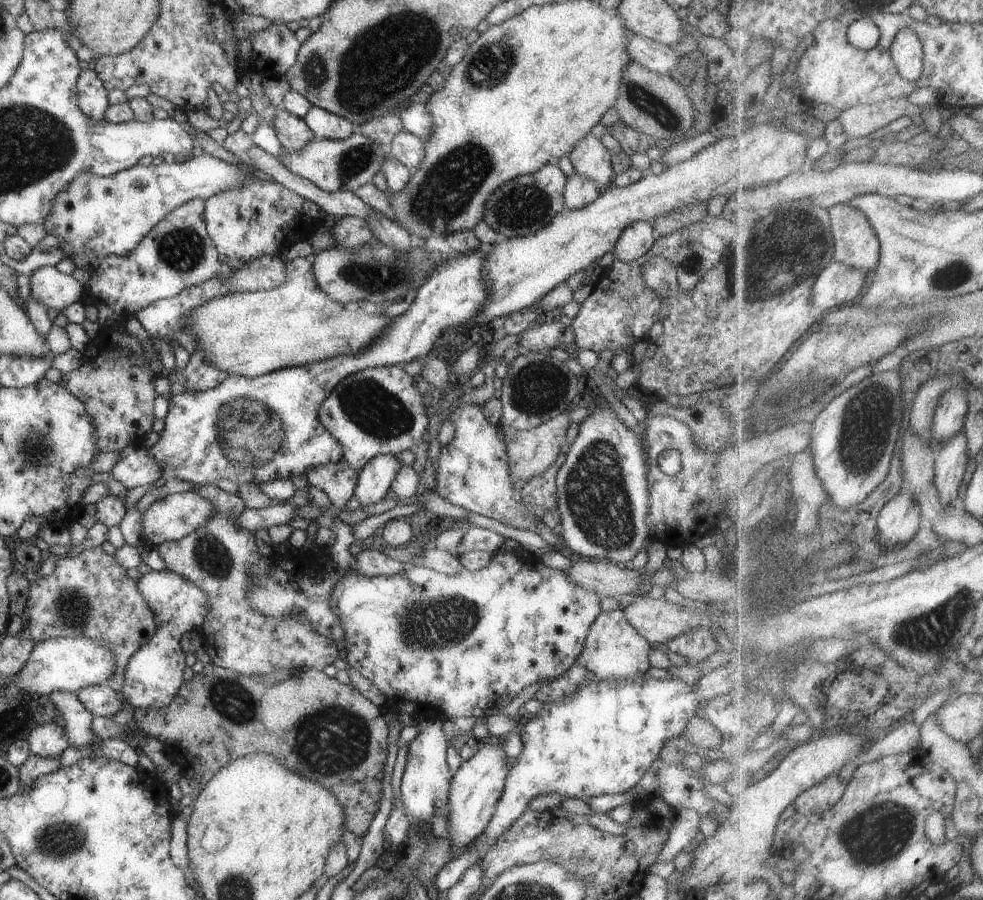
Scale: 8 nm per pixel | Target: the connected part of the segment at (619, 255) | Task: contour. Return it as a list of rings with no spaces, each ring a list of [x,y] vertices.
[[[636,222],[618,238],[612,252],[614,259],[622,260],[622,262],[638,260],[653,248],[656,238],[657,233],[653,230],[651,223]]]

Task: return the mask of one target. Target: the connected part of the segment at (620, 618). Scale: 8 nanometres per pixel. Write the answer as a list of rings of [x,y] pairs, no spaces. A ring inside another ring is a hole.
[[[624,610],[601,612],[594,624],[590,626],[590,636],[586,638],[584,650],[579,658],[576,658],[574,665],[559,678],[540,686],[539,692],[534,694],[534,699],[542,704],[558,702],[562,698],[570,698],[576,692],[576,688],[582,686],[584,680],[586,684],[590,684],[592,680],[626,680],[626,678],[640,676],[651,667],[648,656],[652,647],[626,620]]]

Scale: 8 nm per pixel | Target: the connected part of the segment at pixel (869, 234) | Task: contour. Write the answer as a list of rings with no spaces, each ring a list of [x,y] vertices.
[[[848,203],[830,208],[836,238],[834,261],[872,272],[883,257],[883,243],[864,210]]]

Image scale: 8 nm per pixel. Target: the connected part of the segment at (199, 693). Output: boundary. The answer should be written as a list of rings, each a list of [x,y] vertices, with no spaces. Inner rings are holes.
[[[210,663],[205,666],[203,672],[195,674],[192,680],[184,682],[180,688],[178,695],[172,704],[168,704],[168,708],[164,710],[146,710],[135,708],[134,721],[140,724],[140,727],[150,737],[156,738],[164,747],[167,754],[171,757],[172,762],[180,768],[182,777],[190,780],[195,780],[199,787],[206,785],[218,770],[224,766],[234,762],[236,758],[248,756],[248,754],[261,753],[274,756],[278,762],[282,762],[288,770],[320,782],[326,790],[332,790],[332,794],[336,794],[338,802],[344,806],[344,828],[350,831],[358,838],[361,838],[368,832],[368,826],[372,823],[376,812],[380,808],[382,800],[382,786],[384,764],[386,764],[388,755],[388,735],[389,724],[387,716],[382,715],[380,708],[374,706],[370,700],[364,697],[360,692],[353,688],[352,685],[340,684],[337,679],[329,678],[323,671],[315,669],[298,669],[298,670],[276,670],[270,674],[264,675],[242,675],[232,672],[232,670],[224,669],[223,667],[215,666]]]

